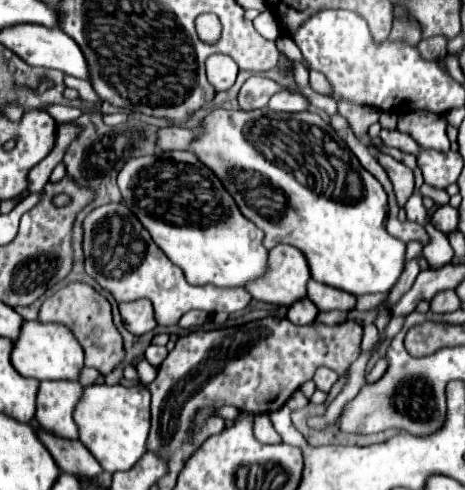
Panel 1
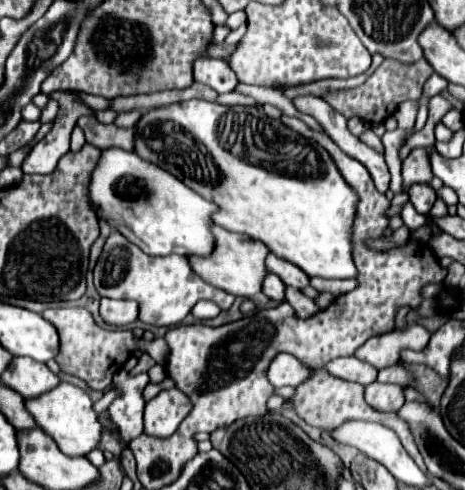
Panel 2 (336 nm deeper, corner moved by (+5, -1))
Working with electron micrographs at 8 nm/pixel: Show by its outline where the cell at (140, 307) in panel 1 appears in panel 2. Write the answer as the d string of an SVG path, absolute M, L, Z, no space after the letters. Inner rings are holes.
M101 299L101 317L111 325L129 325L137 319L137 303L135 301L117 301L117 299Z

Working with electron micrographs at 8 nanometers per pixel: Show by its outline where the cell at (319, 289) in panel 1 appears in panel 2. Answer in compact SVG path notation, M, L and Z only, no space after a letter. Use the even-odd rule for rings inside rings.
M273 253L267 255L265 267L267 267L271 273L279 275L279 279L281 279L285 285L291 285L291 287L295 287L295 289L303 289L303 287L309 285L309 277L307 277L297 265L289 263L289 261L285 261L285 259L279 259L279 257L273 255Z

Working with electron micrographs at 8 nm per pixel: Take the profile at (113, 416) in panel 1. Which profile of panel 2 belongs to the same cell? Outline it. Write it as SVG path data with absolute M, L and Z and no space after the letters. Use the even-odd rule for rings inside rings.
M59 383L57 387L53 387L51 391L39 395L39 397L25 399L25 407L31 413L31 417L37 421L37 425L49 437L53 437L53 441L65 455L71 455L71 457L87 455L91 449L95 449L99 445L103 427L97 421L97 415L93 411L93 401L89 399L89 395L83 389L79 389L71 383Z

